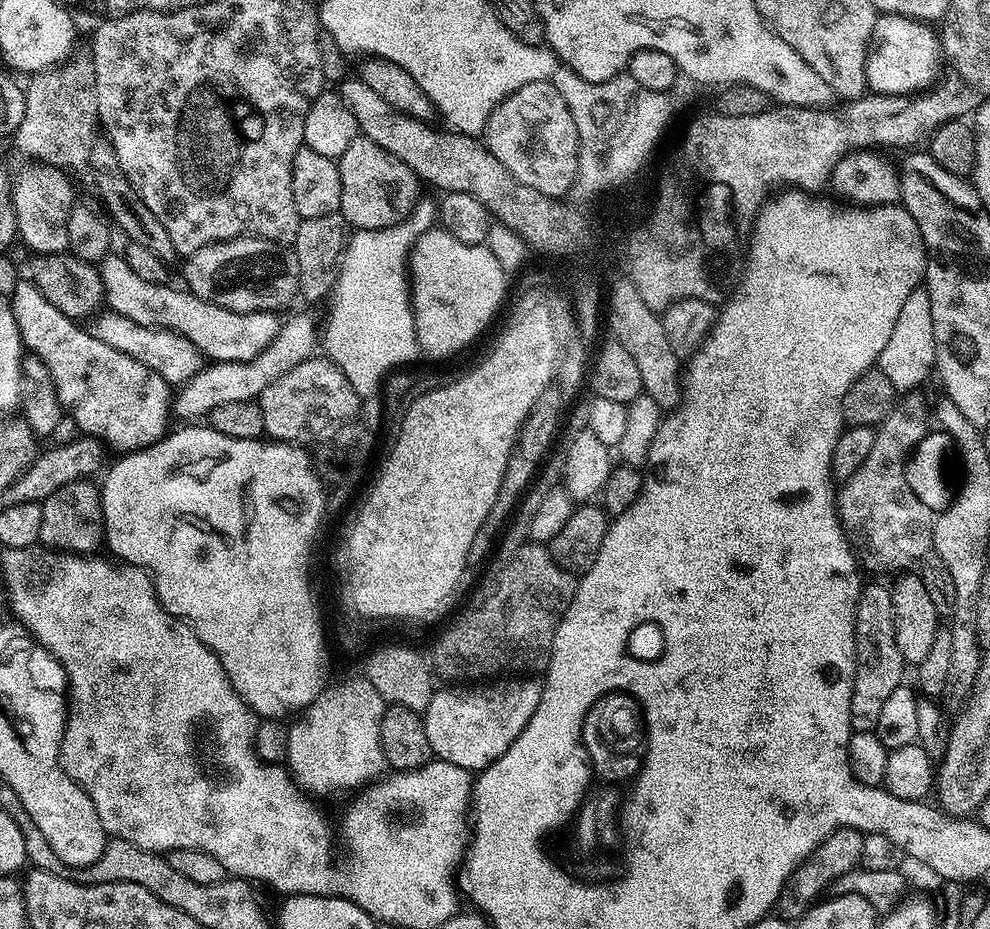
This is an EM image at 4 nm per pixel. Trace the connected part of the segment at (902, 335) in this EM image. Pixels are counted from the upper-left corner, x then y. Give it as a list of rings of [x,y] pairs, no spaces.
[[[921,286],[906,298],[902,310],[898,310],[898,322],[894,322],[894,330],[886,342],[886,350],[882,350],[878,366],[886,378],[890,378],[890,386],[894,386],[897,393],[912,394],[915,388],[920,388],[928,380],[928,375],[933,375],[936,366],[936,339],[934,338],[934,314],[930,310],[930,294],[927,287]]]

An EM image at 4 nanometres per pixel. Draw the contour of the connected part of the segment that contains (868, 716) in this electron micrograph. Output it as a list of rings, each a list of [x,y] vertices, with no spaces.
[[[865,583],[856,600],[856,669],[854,670],[854,690],[850,698],[850,722],[853,732],[871,732],[878,726],[878,718],[886,707],[886,698],[893,690],[905,683],[906,665],[902,654],[898,654],[898,642],[894,642],[894,602],[892,593],[880,584]]]

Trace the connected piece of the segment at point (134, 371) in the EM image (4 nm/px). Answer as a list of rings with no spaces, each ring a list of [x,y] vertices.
[[[22,278],[16,283],[10,303],[14,322],[18,322],[21,344],[31,355],[42,358],[54,382],[58,402],[63,406],[65,413],[72,416],[74,422],[78,422],[83,435],[95,436],[104,442],[109,440],[120,454],[149,448],[151,444],[157,444],[166,435],[170,428],[168,425],[170,385],[157,372],[142,366],[142,362],[130,358],[130,354],[122,354],[122,350],[114,350],[114,346],[106,346],[106,342],[94,338],[87,327],[79,328],[82,326],[66,314],[62,314],[58,306],[46,302],[42,290],[34,286],[31,279]]]

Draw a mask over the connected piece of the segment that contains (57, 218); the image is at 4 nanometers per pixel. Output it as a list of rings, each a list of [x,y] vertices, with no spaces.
[[[33,163],[19,177],[15,177],[12,186],[12,205],[16,215],[16,229],[29,248],[29,253],[41,256],[53,256],[63,253],[68,246],[66,222],[70,218],[70,210],[74,193],[68,181],[69,173],[51,164]]]

